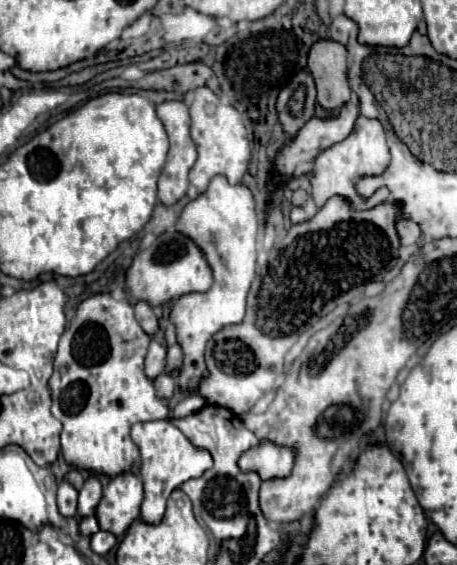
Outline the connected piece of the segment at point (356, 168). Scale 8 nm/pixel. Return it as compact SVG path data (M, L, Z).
M359 116L357 122L355 122L355 130L343 142L337 142L337 144L329 146L323 152L323 156L319 156L315 160L315 166L313 166L313 172L311 172L313 174L311 176L313 200L317 202L317 206L323 206L331 196L341 194L341 196L349 198L355 208L363 208L367 200L361 198L355 192L357 182L363 176L383 174L383 170L389 166L389 160L391 160L391 154L389 154L389 146L387 146L387 138L385 138L385 130L383 130L381 122Z

